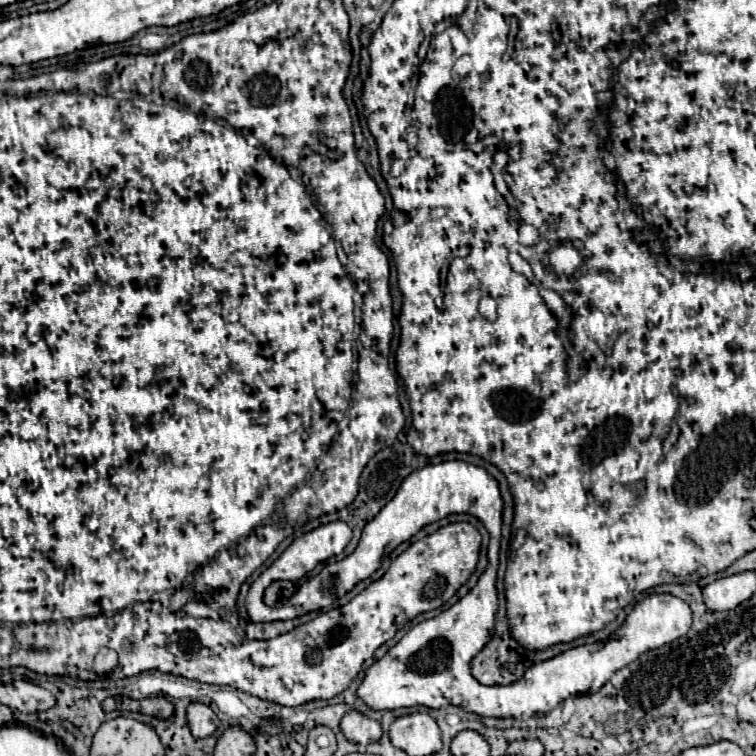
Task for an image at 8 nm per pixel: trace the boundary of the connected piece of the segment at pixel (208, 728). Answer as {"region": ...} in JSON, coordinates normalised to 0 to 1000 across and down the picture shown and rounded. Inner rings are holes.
{"region":[[[254,929],[249,934],[249,958],[251,958],[257,976],[275,976],[288,966],[291,952],[278,939],[278,934],[265,931],[265,929]]]}

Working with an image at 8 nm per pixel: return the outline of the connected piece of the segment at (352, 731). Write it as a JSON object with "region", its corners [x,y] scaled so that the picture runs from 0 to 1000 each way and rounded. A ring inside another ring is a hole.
{"region":[[[463,939],[452,950],[450,963],[452,963],[455,974],[471,984],[492,984],[495,979],[505,976],[505,960],[497,952],[489,952],[471,939]]]}

